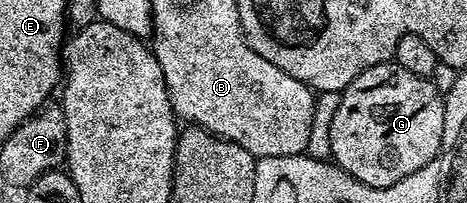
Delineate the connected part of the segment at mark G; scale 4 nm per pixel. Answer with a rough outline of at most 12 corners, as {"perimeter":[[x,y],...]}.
{"perimeter":[[393,60],[342,90],[333,164],[392,187],[440,151],[446,102]]}

